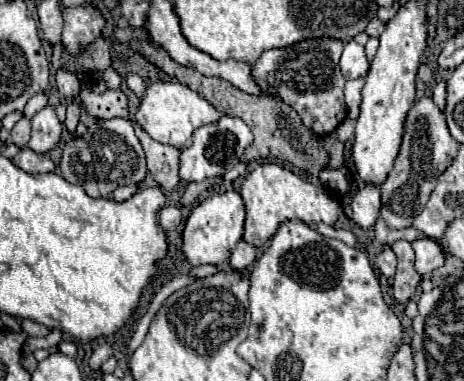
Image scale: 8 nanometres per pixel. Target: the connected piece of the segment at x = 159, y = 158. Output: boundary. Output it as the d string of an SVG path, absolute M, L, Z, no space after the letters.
M144 131L138 133L138 139L146 151L148 171L152 173L156 183L162 189L176 189L180 183L180 177L178 177L180 151L172 145L152 141L152 137L148 137L148 133L144 133Z

